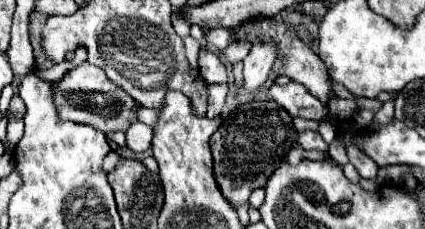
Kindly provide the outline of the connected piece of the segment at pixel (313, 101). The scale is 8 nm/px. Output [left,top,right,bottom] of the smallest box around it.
[269,80,329,120]

